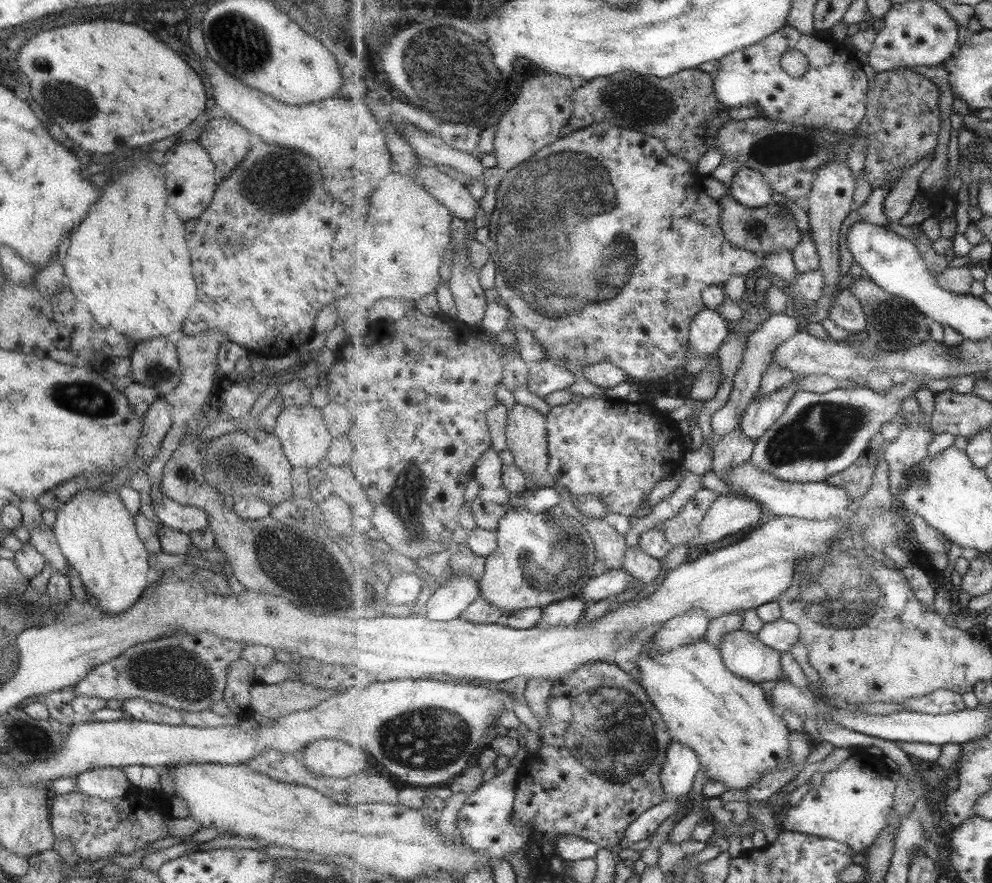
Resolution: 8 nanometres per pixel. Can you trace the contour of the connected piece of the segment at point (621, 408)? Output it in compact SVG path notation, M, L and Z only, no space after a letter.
M573 395L573 399L564 405L554 407L547 415L548 432L549 432L549 453L551 456L550 472L556 479L556 482L566 486L571 493L579 497L586 497L590 495L598 495L603 498L603 501L607 504L609 512L618 512L626 515L628 518L632 516L639 516L642 512L640 506L642 506L642 498L647 496L650 498L653 490L657 488L660 482L664 481L670 473L683 468L683 456L690 450L688 447L688 441L690 438L684 431L684 425L680 421L672 419L668 414L662 413L662 411L654 404L654 401L650 402L636 402L633 403L623 399L608 399L606 396L594 395L593 397L584 397L584 395Z

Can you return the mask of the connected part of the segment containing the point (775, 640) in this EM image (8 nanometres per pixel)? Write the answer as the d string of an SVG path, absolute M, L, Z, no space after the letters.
M782 617L777 621L765 623L759 635L768 646L786 652L801 640L801 626Z

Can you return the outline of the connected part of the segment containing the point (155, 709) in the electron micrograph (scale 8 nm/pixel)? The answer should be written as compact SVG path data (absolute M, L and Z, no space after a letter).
M134 697L121 701L121 710L130 714L132 719L139 721L176 726L185 724L179 710L144 698Z

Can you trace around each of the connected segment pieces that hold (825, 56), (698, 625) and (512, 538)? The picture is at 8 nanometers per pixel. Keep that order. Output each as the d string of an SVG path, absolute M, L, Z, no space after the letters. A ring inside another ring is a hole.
M786 25L770 35L770 38L756 43L746 50L736 50L734 54L728 54L726 58L722 58L720 69L713 76L717 80L717 93L720 101L730 109L754 108L759 117L772 121L784 121L794 125L814 127L814 129L830 129L830 131L838 131L852 138L869 114L871 80L868 78L864 66L856 58L856 53L852 54L848 50L832 48L828 41L818 40L816 34L804 34L795 26ZM790 50L798 50L808 56L810 71L806 76L794 78L782 67L782 58Z
M700 609L666 621L661 631L654 635L657 649L668 652L706 638L712 621L711 616Z
M558 505L543 513L524 507L513 507L500 522L500 548L486 558L487 568L480 582L482 597L488 604L498 606L503 617L520 611L520 608L540 607L530 598L534 588L544 592L564 592L576 598L596 578L594 566L598 562L597 543L585 523L568 516ZM532 588L532 590L530 590ZM524 600L524 606L518 602Z

